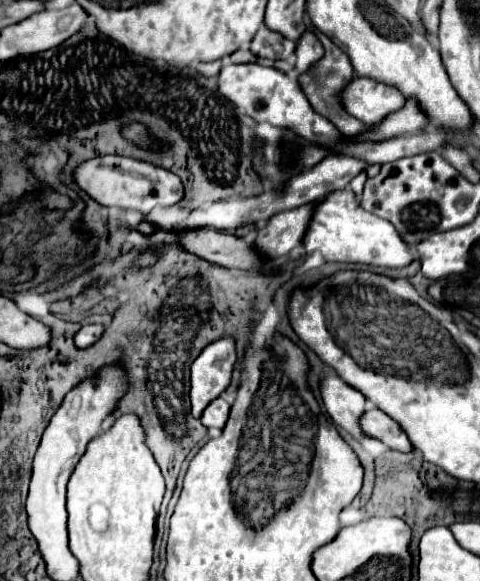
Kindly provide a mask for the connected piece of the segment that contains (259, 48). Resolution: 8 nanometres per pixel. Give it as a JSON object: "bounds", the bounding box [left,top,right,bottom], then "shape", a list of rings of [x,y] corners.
{"bounds":[252,26,296,60],"shape":[[[260,26],[252,40],[252,52],[258,58],[270,58],[270,60],[288,60],[296,50],[296,42],[286,40],[284,36],[268,30],[266,26]]]}

